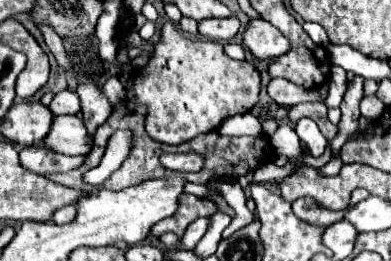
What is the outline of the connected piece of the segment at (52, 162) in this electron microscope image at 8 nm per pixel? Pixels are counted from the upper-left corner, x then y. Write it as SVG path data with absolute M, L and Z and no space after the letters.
M43 143L23 147L19 151L21 165L33 173L47 175L47 173L59 173L59 171L71 171L83 163L85 157L67 157L59 155L51 149L47 149Z

